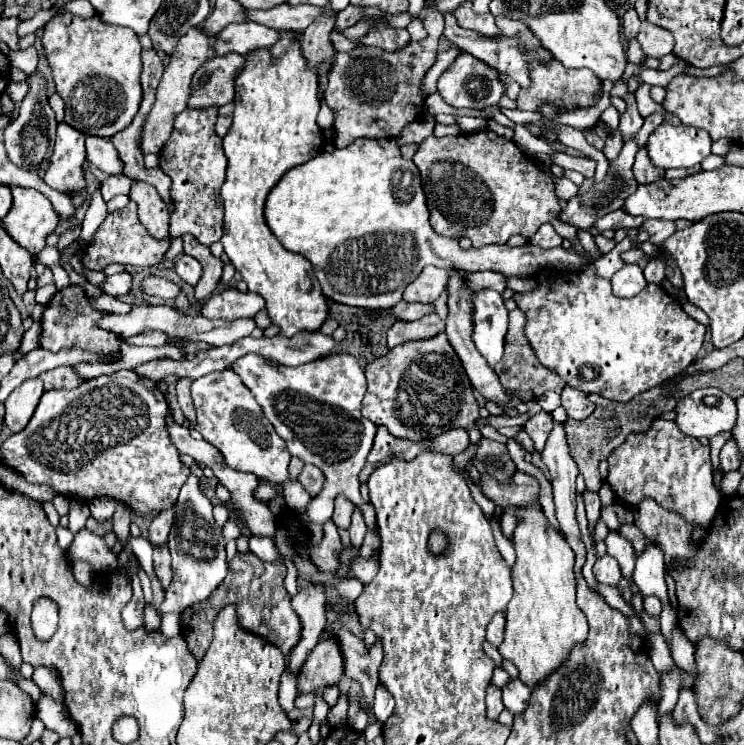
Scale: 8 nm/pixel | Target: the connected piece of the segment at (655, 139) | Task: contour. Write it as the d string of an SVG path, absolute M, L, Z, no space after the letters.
M662 122L650 134L646 150L648 150L648 156L650 156L654 166L668 170L668 168L688 168L688 166L700 164L710 154L710 146L712 146L712 140L710 140L708 132L704 132L696 126L686 126L686 124L672 126L668 122Z

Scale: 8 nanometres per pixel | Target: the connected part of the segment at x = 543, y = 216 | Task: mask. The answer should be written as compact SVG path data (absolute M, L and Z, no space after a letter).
M480 130L460 136L428 136L414 154L430 210L432 228L446 238L470 238L474 248L506 244L510 236L532 236L560 212L554 180L504 136Z

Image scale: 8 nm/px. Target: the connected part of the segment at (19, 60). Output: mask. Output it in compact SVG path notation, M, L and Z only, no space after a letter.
M30 46L26 50L10 50L8 58L10 58L10 64L20 68L26 76L32 76L36 70L36 64L38 64L38 54L36 54L34 46Z

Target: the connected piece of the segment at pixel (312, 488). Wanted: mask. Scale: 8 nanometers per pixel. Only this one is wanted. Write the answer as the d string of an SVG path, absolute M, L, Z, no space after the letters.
M304 464L300 476L298 476L298 482L312 494L316 496L324 484L324 474L314 466L314 464Z

